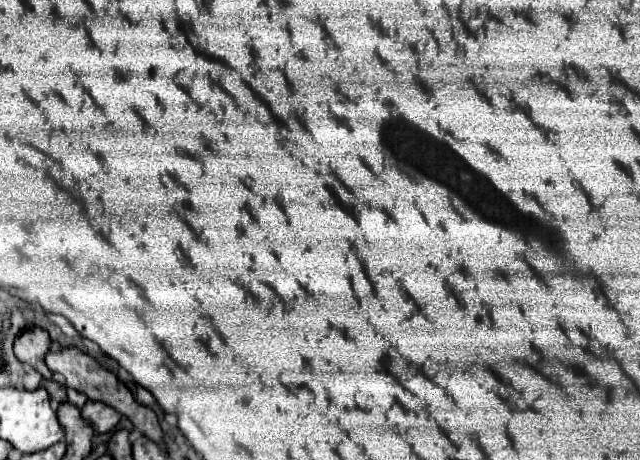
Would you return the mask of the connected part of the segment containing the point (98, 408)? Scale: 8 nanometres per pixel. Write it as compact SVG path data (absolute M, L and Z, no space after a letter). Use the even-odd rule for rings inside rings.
M87 401L81 409L81 415L97 433L111 431L121 419L121 413L117 413L113 407L99 401Z

